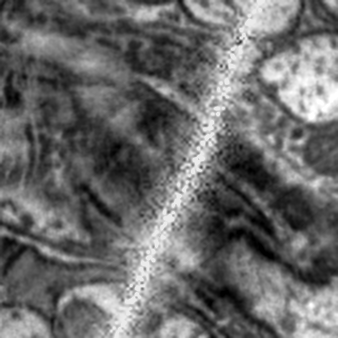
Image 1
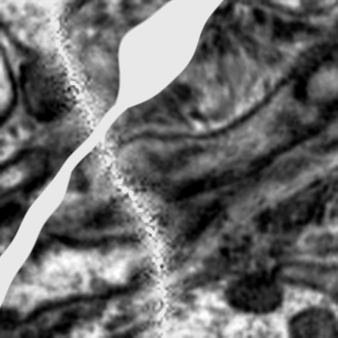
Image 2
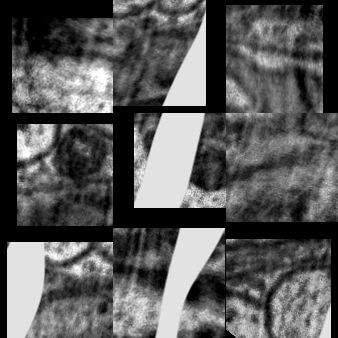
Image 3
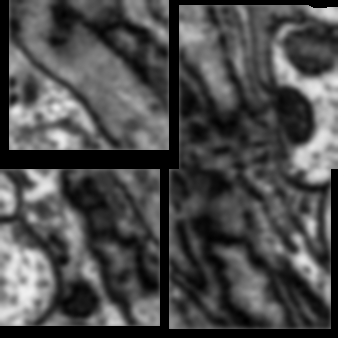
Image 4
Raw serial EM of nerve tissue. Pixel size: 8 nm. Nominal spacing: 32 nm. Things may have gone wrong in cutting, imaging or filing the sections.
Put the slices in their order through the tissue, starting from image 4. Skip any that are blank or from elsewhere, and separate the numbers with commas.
4, 2, 1, 3

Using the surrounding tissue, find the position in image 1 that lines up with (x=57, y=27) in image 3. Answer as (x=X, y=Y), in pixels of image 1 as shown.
(x=281, y=229)

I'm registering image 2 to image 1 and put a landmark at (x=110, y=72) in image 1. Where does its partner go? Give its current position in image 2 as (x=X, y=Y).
(x=312, y=78)

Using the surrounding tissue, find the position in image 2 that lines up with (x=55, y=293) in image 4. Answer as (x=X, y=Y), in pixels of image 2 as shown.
(x=42, y=60)

